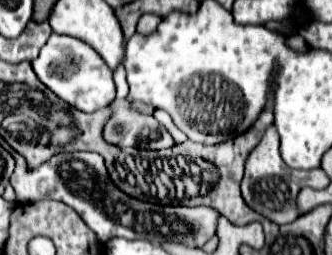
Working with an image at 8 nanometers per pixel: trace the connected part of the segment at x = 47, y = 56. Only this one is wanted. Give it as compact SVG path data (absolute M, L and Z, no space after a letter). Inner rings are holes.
M53 33L49 41L41 47L39 57L31 61L31 65L43 85L47 85L59 99L79 111L93 113L101 107L107 107L115 99L115 83L111 77L111 69L101 59L101 55L81 39Z

